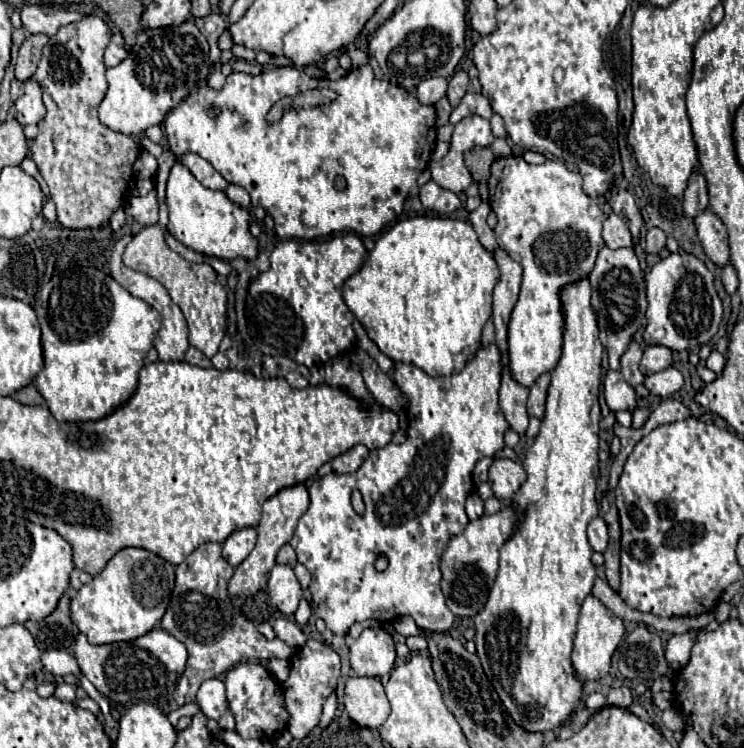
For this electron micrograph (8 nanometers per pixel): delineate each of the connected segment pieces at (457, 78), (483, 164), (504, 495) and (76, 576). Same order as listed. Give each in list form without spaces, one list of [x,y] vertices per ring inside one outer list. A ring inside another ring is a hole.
[[[458,70],[458,72],[450,78],[450,82],[448,82],[448,92],[446,92],[446,96],[448,96],[448,100],[450,100],[452,106],[456,106],[456,104],[460,102],[460,98],[466,94],[466,88],[468,88],[468,74],[466,74],[464,70]]]
[[[474,148],[474,150],[466,152],[466,164],[468,164],[470,172],[474,174],[476,182],[486,180],[486,172],[492,162],[494,162],[494,156],[490,154],[490,148]]]
[[[494,460],[488,472],[488,484],[494,496],[502,502],[510,502],[514,492],[526,482],[526,472],[522,464],[514,460]]]
[[[74,568],[72,570],[72,574],[70,574],[70,586],[74,588],[74,590],[80,590],[84,584],[88,584],[92,580],[92,576],[88,574],[88,572],[84,572],[84,570],[80,570],[80,568]]]

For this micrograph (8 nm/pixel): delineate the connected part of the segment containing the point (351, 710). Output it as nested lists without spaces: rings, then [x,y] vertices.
[[[350,676],[344,690],[344,708],[356,724],[380,728],[390,714],[390,704],[380,678]]]

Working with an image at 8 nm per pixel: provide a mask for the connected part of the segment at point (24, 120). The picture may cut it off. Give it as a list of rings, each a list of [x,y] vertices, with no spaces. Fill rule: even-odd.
[[[30,78],[26,80],[26,88],[24,88],[24,94],[14,102],[14,108],[16,108],[16,120],[26,126],[26,124],[38,124],[46,110],[44,110],[44,104],[42,104],[42,90],[40,90],[40,84]]]

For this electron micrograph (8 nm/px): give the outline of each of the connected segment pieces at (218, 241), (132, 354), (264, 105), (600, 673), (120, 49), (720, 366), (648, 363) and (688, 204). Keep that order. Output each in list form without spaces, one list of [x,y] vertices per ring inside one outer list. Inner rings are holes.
[[[174,164],[170,170],[166,200],[170,212],[168,232],[184,246],[222,260],[256,258],[256,238],[252,238],[248,232],[250,212],[230,202],[224,192],[204,188],[182,164]]]
[[[98,268],[64,270],[40,290],[38,298],[42,308],[36,308],[36,314],[42,328],[44,368],[34,386],[44,396],[52,416],[58,422],[96,422],[122,408],[138,388],[138,372],[160,330],[160,314]]]
[[[370,64],[366,66],[360,66],[360,68],[354,68],[350,70],[344,78],[336,80],[336,82],[328,82],[328,86],[332,90],[338,92],[338,98],[336,102],[328,104],[328,106],[316,106],[316,108],[308,108],[308,110],[288,110],[284,112],[284,116],[278,120],[278,122],[268,122],[266,116],[270,112],[270,108],[280,100],[280,98],[286,98],[286,96],[296,96],[296,94],[302,94],[306,90],[312,90],[312,88],[318,88],[318,80],[316,78],[310,78],[306,76],[302,70],[296,70],[294,66],[286,66],[286,68],[276,68],[276,70],[268,70],[268,72],[262,72],[260,76],[250,76],[250,74],[242,74],[242,72],[232,72],[230,76],[226,76],[226,82],[220,90],[212,90],[210,86],[204,86],[196,92],[192,92],[190,96],[186,96],[174,110],[168,112],[166,120],[164,120],[164,132],[166,132],[166,138],[168,138],[168,144],[170,144],[170,150],[176,154],[176,156],[182,156],[186,152],[194,152],[198,156],[202,156],[204,160],[208,160],[216,172],[220,172],[224,176],[224,180],[228,184],[238,184],[242,186],[250,196],[252,196],[252,206],[254,208],[264,208],[272,218],[274,218],[274,232],[280,236],[280,238],[296,238],[296,240],[314,240],[314,238],[324,238],[324,236],[332,236],[332,234],[340,234],[340,232],[354,232],[358,236],[374,236],[378,234],[386,224],[394,222],[400,212],[404,210],[404,202],[408,196],[412,194],[418,194],[418,184],[416,184],[416,178],[418,174],[428,166],[428,156],[430,156],[430,150],[434,148],[434,142],[436,142],[436,110],[434,106],[424,106],[420,104],[414,96],[410,96],[404,88],[400,86],[392,86],[384,80],[376,80],[374,74],[372,74],[372,68]],[[206,108],[218,108],[218,114],[216,116],[210,116],[210,112],[206,112]],[[336,176],[344,176],[346,178],[346,190],[340,192],[334,188],[334,178]]]
[[[588,596],[582,604],[580,610],[580,620],[578,620],[578,632],[574,640],[574,650],[572,650],[572,666],[576,672],[576,678],[580,682],[594,682],[602,680],[610,672],[610,662],[612,654],[618,648],[621,640],[626,634],[624,624],[618,616],[614,616],[600,600],[594,596]]]
[[[114,34],[108,48],[106,48],[106,54],[104,54],[104,64],[110,68],[110,66],[116,66],[120,64],[124,58],[126,58],[126,50],[124,50],[124,40],[122,40],[122,34]]]
[[[712,350],[712,354],[710,354],[710,358],[706,360],[706,366],[710,368],[710,370],[714,370],[716,374],[720,374],[722,370],[724,370],[724,364],[726,364],[726,358],[720,354],[720,352],[716,352],[716,350]]]
[[[646,346],[642,362],[640,362],[640,368],[646,376],[660,372],[660,370],[666,370],[670,366],[672,366],[672,350],[670,348],[666,348],[666,346]]]
[[[702,170],[692,172],[688,180],[688,188],[684,192],[684,212],[686,216],[694,218],[708,206],[708,186]]]

